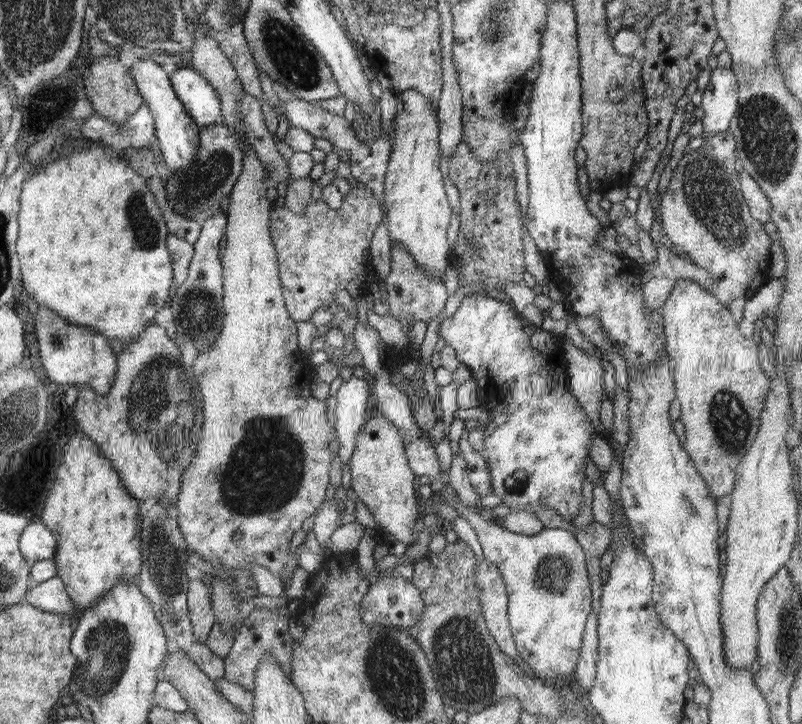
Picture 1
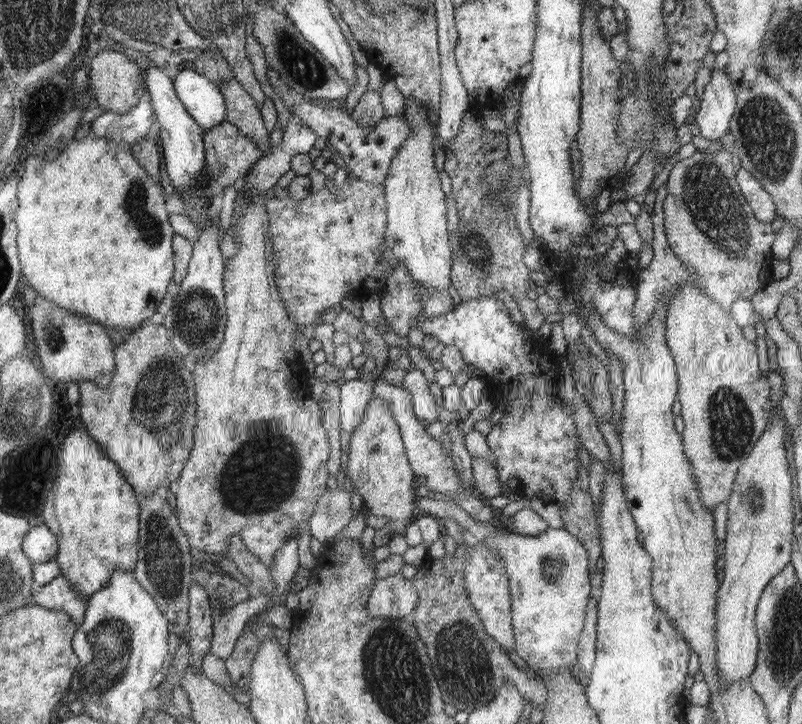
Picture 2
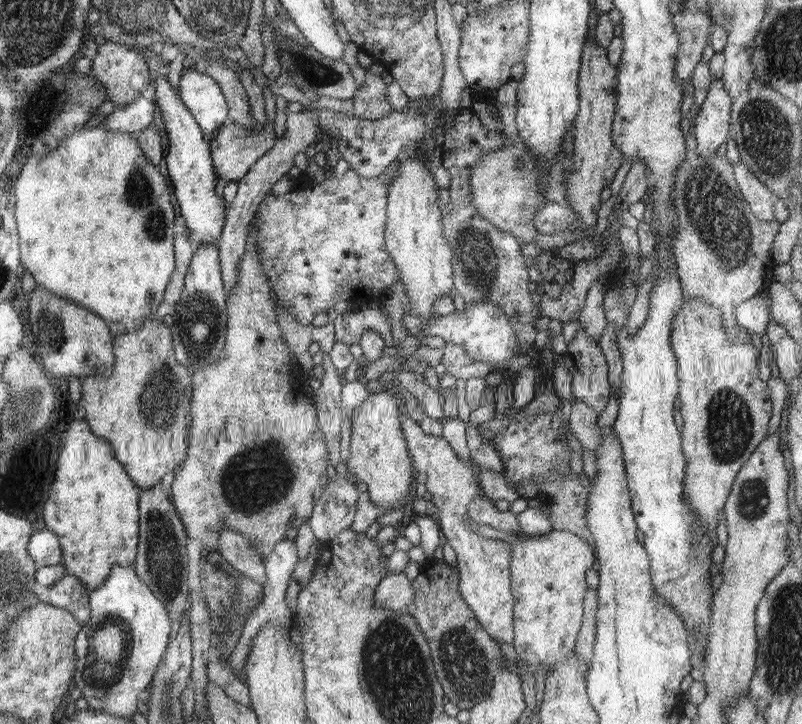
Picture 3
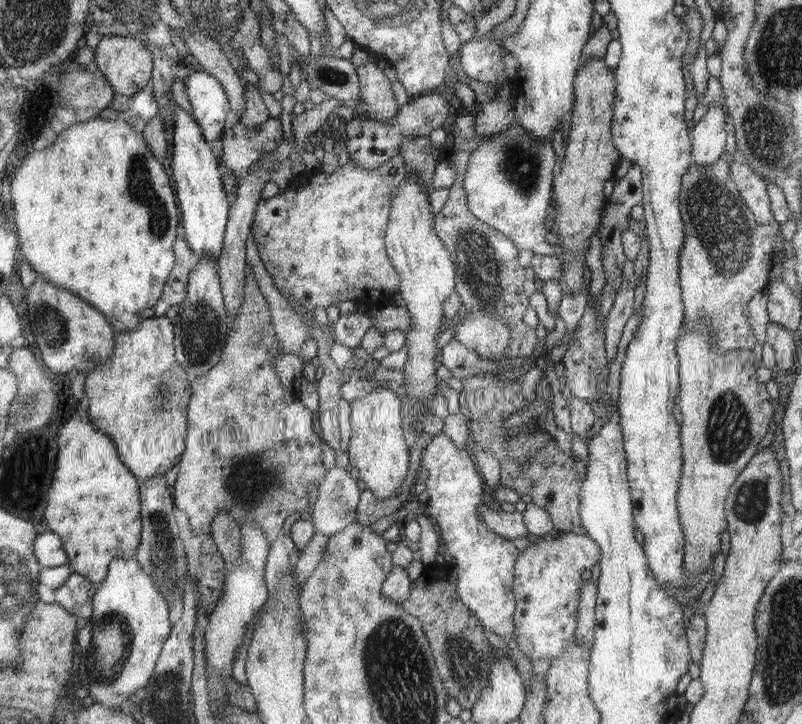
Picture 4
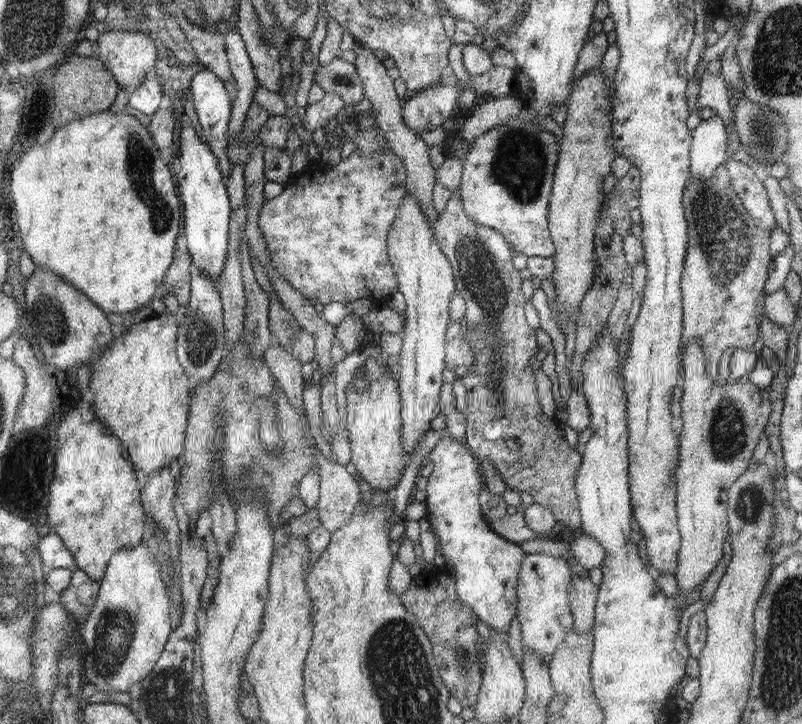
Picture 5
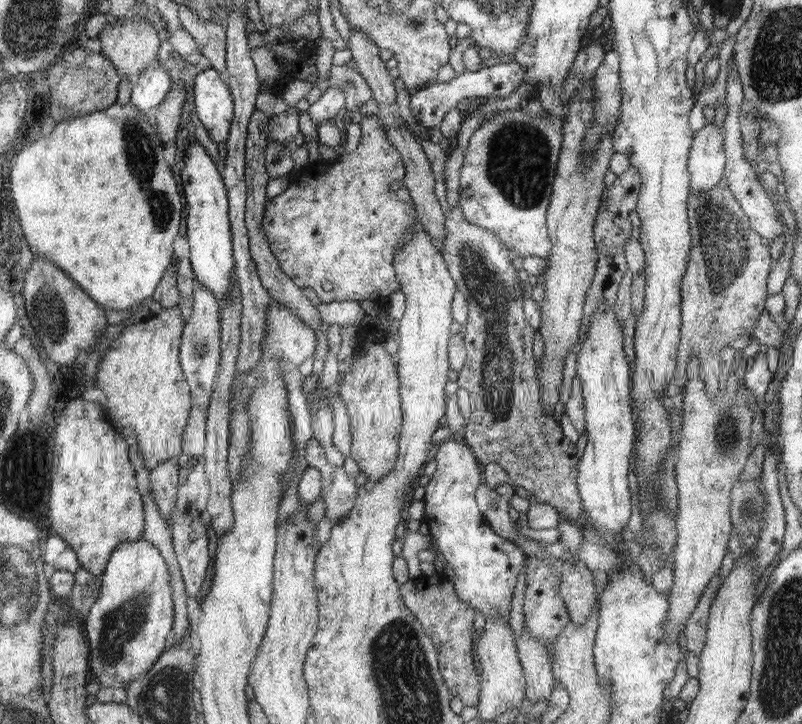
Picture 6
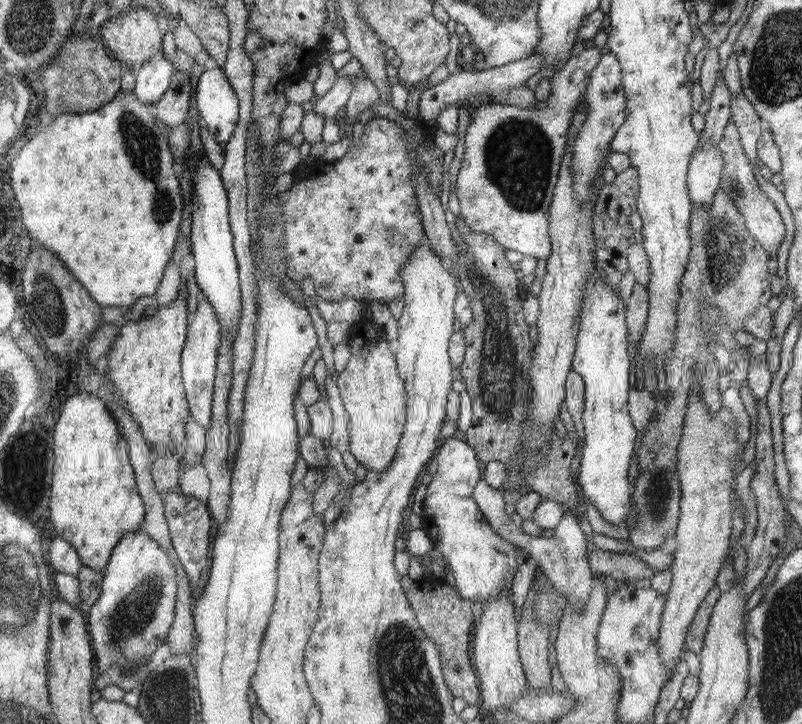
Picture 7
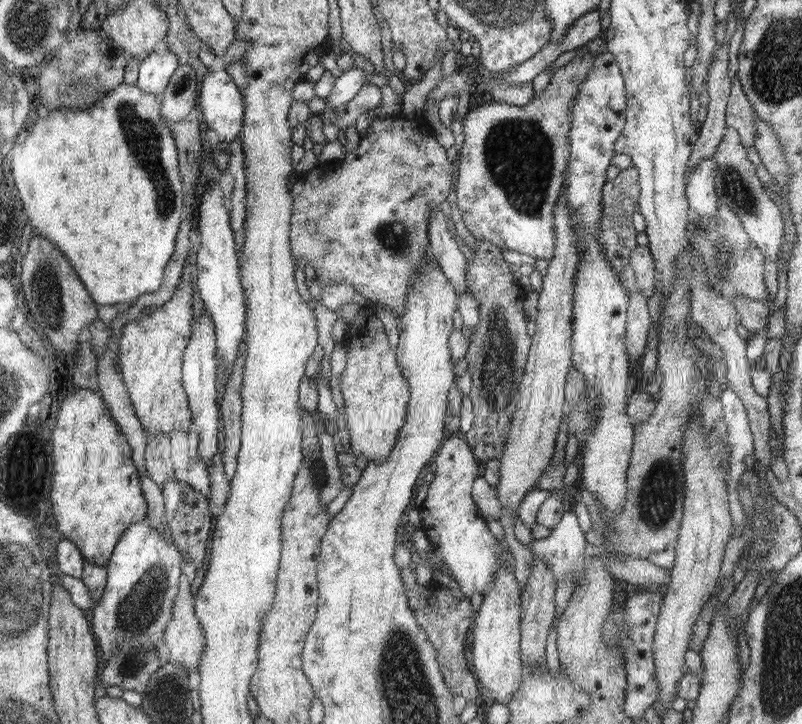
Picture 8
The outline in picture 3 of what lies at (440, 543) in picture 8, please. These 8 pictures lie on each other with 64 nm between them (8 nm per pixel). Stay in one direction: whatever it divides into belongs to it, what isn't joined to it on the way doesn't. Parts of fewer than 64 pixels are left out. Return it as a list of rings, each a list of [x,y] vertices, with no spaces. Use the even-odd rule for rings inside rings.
[[[407,416],[402,420],[404,435],[408,439],[408,448],[411,450],[412,465],[416,467],[417,474],[426,472],[426,488],[432,495],[432,502],[436,505],[436,513],[431,515],[439,524],[443,541],[448,542],[457,554],[458,566],[460,566],[460,594],[467,601],[467,604],[475,614],[479,621],[484,625],[484,630],[492,635],[500,642],[511,643],[513,641],[515,632],[513,629],[513,608],[514,597],[511,593],[510,580],[510,560],[512,560],[512,545],[510,543],[494,539],[480,537],[468,523],[468,504],[480,496],[480,486],[478,486],[478,478],[472,470],[472,466],[468,461],[463,461],[460,455],[453,450],[451,443],[443,436],[432,436],[425,434],[422,428],[416,423],[414,419]]]

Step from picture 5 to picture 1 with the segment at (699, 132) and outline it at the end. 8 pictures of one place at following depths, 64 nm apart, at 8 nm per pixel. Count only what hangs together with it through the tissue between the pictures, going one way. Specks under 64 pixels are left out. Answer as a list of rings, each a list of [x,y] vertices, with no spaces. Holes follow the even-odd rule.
[[[716,67],[711,71],[709,82],[703,91],[701,108],[704,110],[702,117],[703,132],[708,134],[718,134],[729,130],[732,117],[738,112],[739,82],[735,76],[735,71],[731,68]]]

